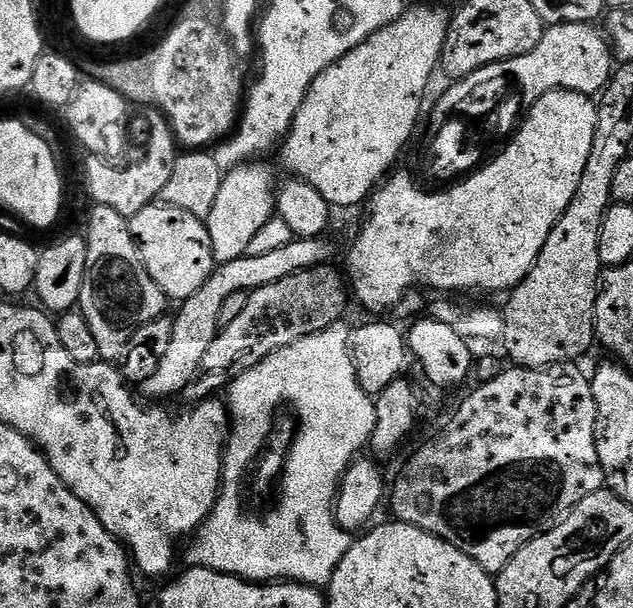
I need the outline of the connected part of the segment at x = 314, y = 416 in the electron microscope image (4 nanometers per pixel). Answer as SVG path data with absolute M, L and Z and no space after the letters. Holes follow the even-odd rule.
M339 322L314 336L300 338L300 342L278 350L260 362L260 366L252 366L252 370L240 374L228 385L230 430L222 453L222 487L210 517L193 533L189 541L191 544L186 552L187 565L238 576L255 584L289 582L309 584L311 588L322 590L332 582L332 574L336 574L336 568L340 562L344 562L344 556L348 554L352 543L351 533L344 531L338 524L338 489L342 487L346 469L361 453L358 451L369 445L372 430L376 426L375 397L369 396L356 378L356 366L350 353L352 332L344 325L345 323ZM285 404L291 404L298 415L298 433L284 457L284 471L280 477L282 493L278 496L278 505L263 520L257 520L252 513L246 512L246 504L242 501L242 483L249 472L251 475L256 461L267 447L274 419Z

